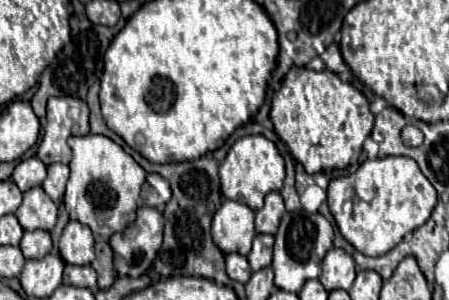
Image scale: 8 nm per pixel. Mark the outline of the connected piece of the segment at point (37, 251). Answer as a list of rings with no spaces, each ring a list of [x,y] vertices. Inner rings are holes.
[[[45,230],[25,232],[19,248],[25,258],[43,258],[51,250],[51,236]]]

